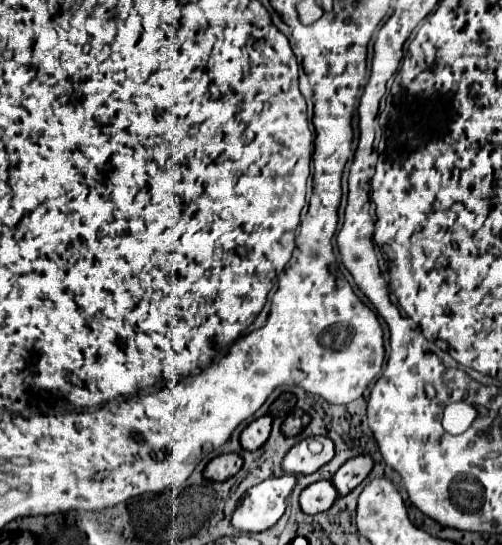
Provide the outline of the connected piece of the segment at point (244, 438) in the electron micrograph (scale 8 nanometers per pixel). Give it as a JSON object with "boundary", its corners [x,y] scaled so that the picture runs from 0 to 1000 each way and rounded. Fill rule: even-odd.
{"boundary":[[[540,761],[516,765],[504,776],[496,776],[484,787],[484,794],[480,794],[480,817],[484,817],[484,824],[492,824],[492,828],[516,824],[532,809],[532,802],[540,794],[540,776],[544,776]]]}

